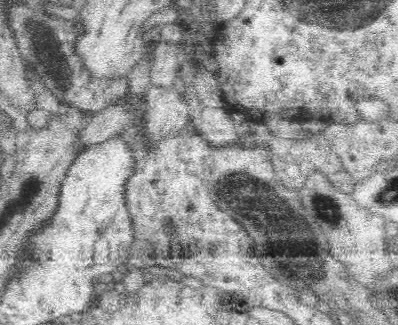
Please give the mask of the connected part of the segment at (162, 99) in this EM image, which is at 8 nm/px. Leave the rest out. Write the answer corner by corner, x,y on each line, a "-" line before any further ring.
150,85
148,89
148,131
152,137
174,135
180,127
191,127
188,100
175,86

